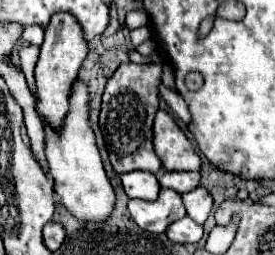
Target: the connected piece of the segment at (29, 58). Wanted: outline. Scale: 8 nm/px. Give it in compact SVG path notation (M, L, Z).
M23 45L19 49L19 57L21 57L21 67L23 67L23 73L25 73L25 79L33 91L33 67L37 63L37 57L39 57L39 47L33 47L33 45Z

